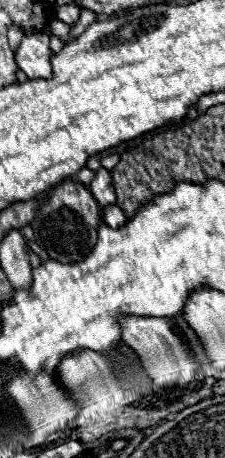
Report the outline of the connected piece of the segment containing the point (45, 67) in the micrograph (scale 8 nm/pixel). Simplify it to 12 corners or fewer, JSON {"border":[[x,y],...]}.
{"border":[[24,35],[16,65],[30,77],[52,77],[48,35]]}

